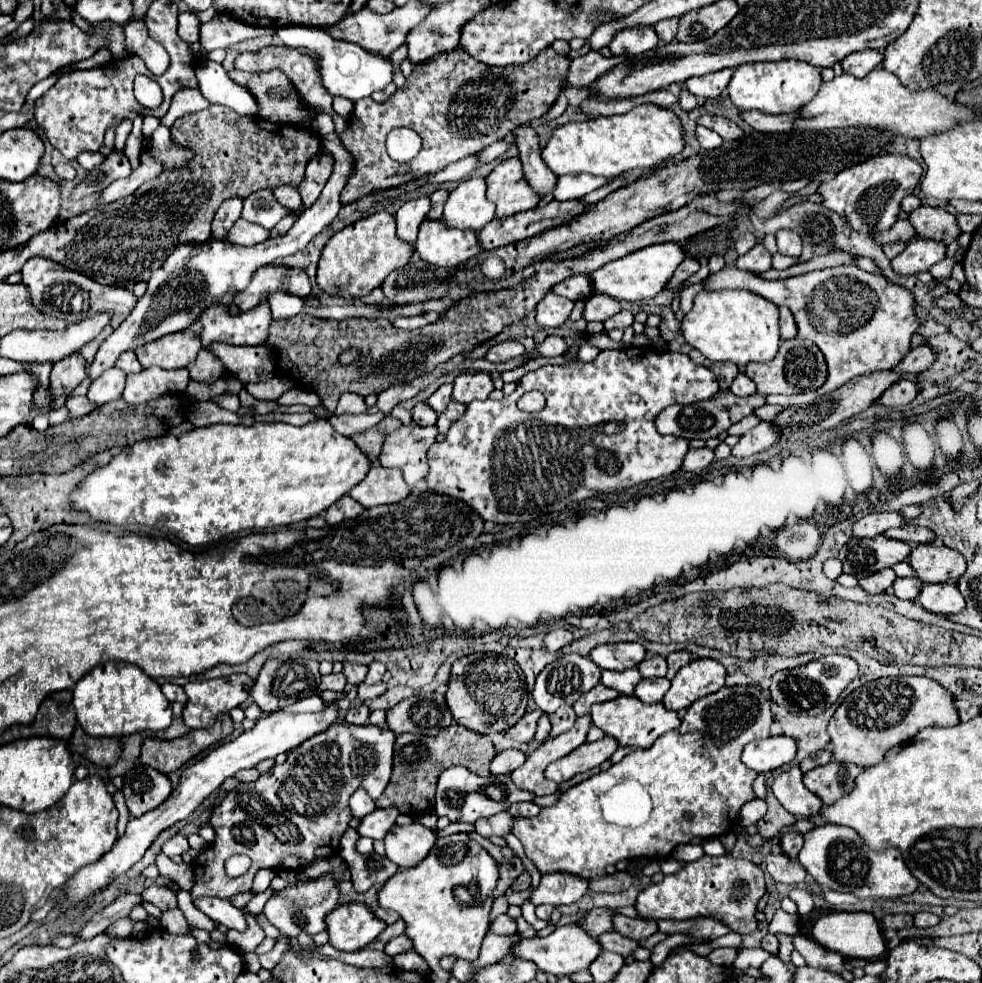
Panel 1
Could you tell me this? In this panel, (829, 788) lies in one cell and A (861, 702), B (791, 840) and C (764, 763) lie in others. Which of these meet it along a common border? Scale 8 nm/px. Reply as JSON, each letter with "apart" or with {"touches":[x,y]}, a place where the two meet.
{"A":{"touches":[848,762]},"B":"apart","C":"apart"}

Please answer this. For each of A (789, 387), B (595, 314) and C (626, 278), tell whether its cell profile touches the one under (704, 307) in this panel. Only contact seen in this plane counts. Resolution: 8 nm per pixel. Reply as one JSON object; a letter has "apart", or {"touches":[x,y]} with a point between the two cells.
{"A":{"touches":[764,362]},"B":"apart","C":"apart"}

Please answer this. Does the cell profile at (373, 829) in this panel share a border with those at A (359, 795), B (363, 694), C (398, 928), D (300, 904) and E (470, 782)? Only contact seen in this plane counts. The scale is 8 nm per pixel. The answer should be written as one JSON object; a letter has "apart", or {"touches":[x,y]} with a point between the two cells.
{"A":{"touches":[369,813]},"B":"apart","C":"apart","D":"apart","E":"apart"}

